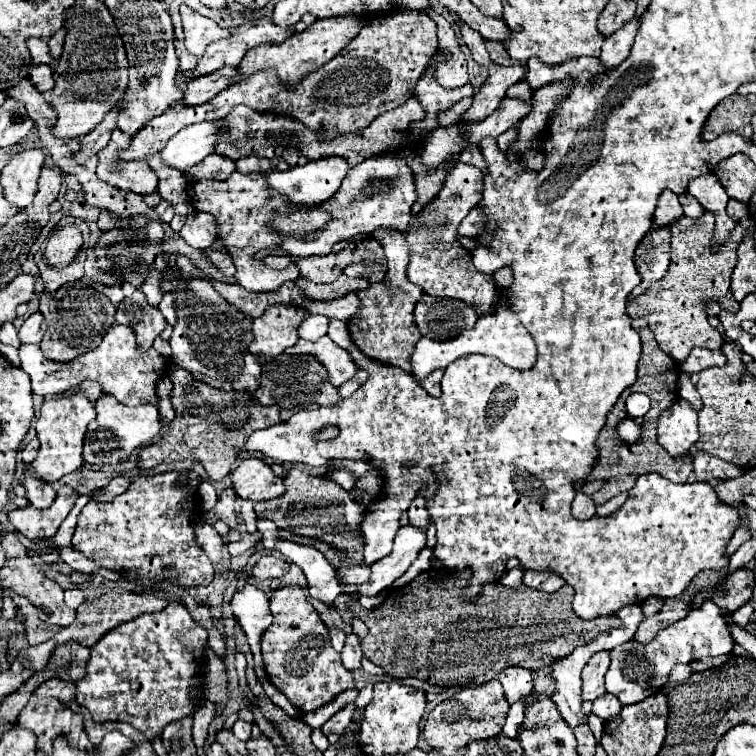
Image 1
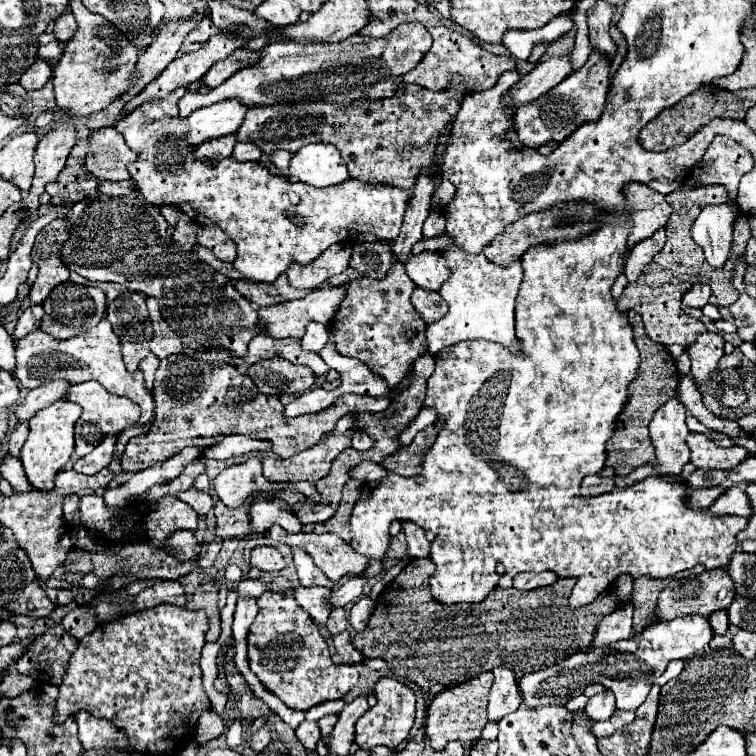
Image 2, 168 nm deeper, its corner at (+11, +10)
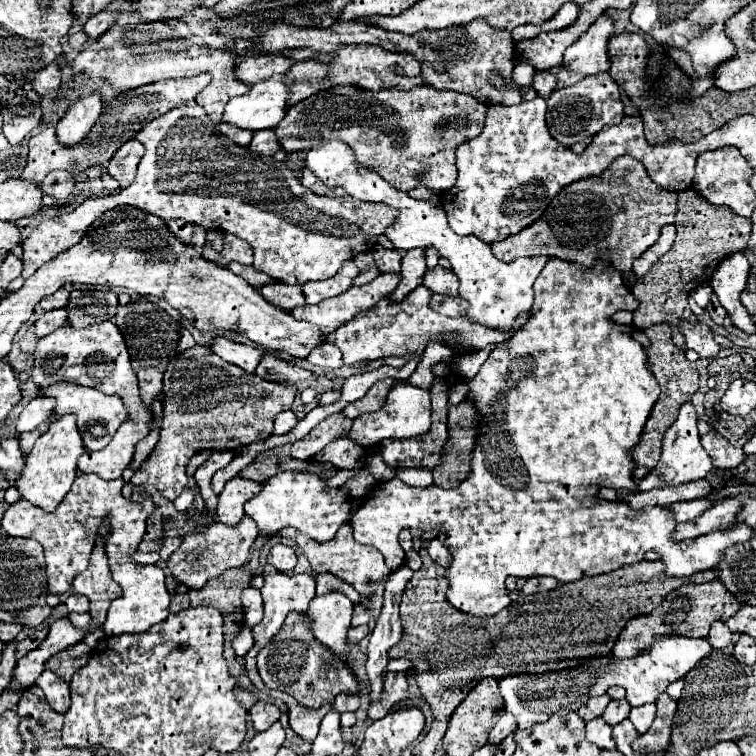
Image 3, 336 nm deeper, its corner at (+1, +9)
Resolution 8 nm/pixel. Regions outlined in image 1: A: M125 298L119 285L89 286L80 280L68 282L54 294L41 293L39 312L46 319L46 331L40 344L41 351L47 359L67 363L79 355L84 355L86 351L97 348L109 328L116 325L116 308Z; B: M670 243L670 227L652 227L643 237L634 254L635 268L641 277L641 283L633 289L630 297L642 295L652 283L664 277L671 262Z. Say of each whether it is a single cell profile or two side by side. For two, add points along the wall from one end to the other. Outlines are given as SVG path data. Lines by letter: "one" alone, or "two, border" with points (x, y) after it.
A: two, border (93, 287), (100, 290), (116, 307)
B: one

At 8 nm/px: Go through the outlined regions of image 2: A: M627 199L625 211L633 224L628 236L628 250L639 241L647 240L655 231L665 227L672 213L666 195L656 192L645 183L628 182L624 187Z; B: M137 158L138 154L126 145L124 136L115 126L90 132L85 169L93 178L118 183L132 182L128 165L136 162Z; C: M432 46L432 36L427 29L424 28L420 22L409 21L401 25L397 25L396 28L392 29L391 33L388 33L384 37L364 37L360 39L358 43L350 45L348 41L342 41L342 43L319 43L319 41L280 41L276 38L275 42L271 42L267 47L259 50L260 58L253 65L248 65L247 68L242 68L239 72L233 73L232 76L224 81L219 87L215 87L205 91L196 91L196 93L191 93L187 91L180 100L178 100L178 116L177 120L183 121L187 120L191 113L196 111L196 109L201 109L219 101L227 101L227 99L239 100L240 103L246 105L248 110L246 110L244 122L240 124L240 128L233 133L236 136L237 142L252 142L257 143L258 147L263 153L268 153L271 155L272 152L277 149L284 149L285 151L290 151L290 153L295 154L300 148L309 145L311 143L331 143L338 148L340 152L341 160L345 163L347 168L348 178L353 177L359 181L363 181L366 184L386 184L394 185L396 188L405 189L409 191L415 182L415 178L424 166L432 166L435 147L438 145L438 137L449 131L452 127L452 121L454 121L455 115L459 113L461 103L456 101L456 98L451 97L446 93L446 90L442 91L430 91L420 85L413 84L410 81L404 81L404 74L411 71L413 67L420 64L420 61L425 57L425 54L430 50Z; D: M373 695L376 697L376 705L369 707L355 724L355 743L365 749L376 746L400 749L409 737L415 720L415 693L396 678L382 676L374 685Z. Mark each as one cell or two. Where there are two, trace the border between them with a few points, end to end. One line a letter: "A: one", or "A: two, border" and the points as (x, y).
A: one
B: one
C: two, border (404, 81), (392, 96), (380, 100), (360, 100), (347, 105), (303, 100), (248, 107)
D: one

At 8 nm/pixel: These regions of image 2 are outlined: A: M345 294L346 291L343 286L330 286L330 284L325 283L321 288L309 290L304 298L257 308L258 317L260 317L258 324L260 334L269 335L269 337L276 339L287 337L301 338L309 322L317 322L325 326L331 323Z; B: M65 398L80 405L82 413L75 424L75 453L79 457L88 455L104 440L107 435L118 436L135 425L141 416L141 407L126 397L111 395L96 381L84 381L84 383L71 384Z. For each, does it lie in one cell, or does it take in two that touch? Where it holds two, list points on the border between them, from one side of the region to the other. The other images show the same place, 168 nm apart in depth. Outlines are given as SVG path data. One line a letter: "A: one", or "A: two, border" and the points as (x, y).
A: one
B: one

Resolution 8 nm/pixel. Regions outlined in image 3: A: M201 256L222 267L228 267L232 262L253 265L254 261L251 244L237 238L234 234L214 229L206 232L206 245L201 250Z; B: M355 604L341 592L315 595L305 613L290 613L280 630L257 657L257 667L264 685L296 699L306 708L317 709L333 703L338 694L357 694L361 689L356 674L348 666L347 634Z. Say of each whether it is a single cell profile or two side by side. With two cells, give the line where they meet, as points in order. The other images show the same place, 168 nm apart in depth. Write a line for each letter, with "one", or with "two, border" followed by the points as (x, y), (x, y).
A: two, border (225, 233), (220, 250), (217, 250), (209, 243), (206, 245)
B: two, border (305, 613), (306, 624), (313, 637), (334, 656), (347, 664)

